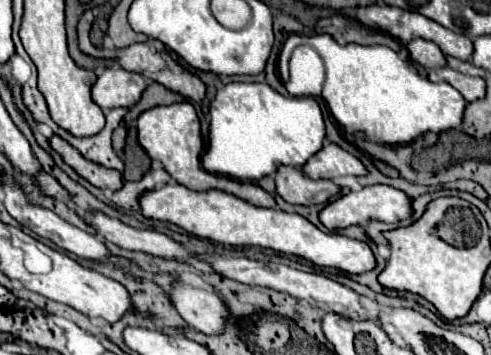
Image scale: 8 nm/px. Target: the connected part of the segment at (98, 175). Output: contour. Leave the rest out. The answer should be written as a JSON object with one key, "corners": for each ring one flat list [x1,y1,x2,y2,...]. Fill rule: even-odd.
{"corners":[[54,135,50,137,50,145,64,157,64,161,74,167,74,171,88,179,94,187,98,189,110,189,110,191,118,191,124,183,124,177,122,177,122,171,116,171,116,169,108,169,108,167,102,167,102,165,96,165,94,161,88,161,80,155,78,149,74,149,68,141,64,141,62,137]]}

